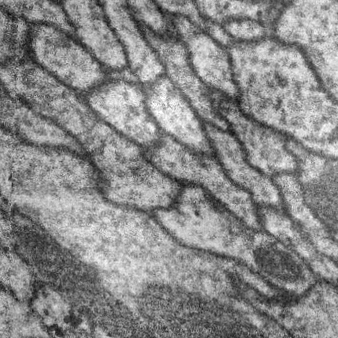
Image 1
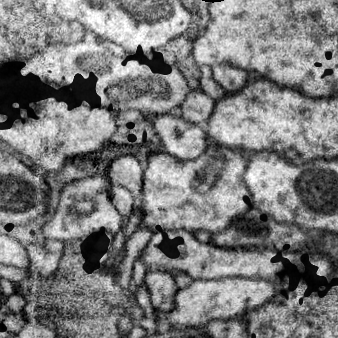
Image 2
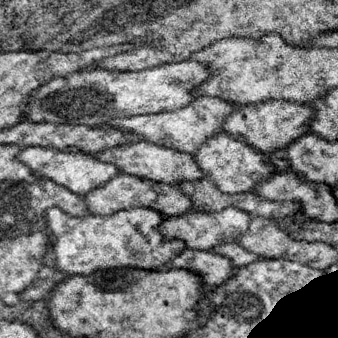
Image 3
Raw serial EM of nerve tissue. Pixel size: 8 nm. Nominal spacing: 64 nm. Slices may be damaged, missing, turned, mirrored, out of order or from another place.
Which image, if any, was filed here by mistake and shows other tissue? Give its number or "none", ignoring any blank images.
2

